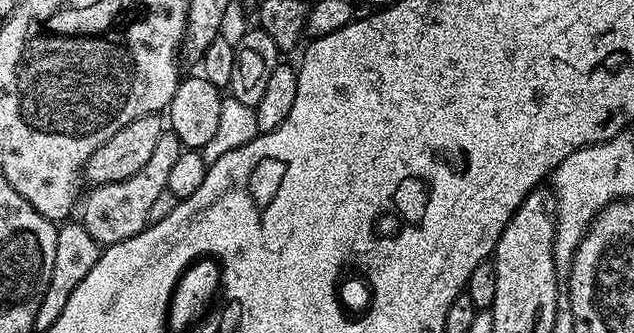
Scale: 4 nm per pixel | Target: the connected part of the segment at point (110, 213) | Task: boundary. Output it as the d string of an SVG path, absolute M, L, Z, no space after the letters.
M165 133L162 137L158 137L158 146L154 148L150 161L146 161L146 165L142 165L142 169L138 169L134 177L126 181L107 183L101 187L93 186L92 192L88 196L87 194L83 196L82 222L96 243L101 245L121 243L148 226L150 209L154 206L154 200L168 189L170 168L178 161L181 150L180 138L171 133Z

